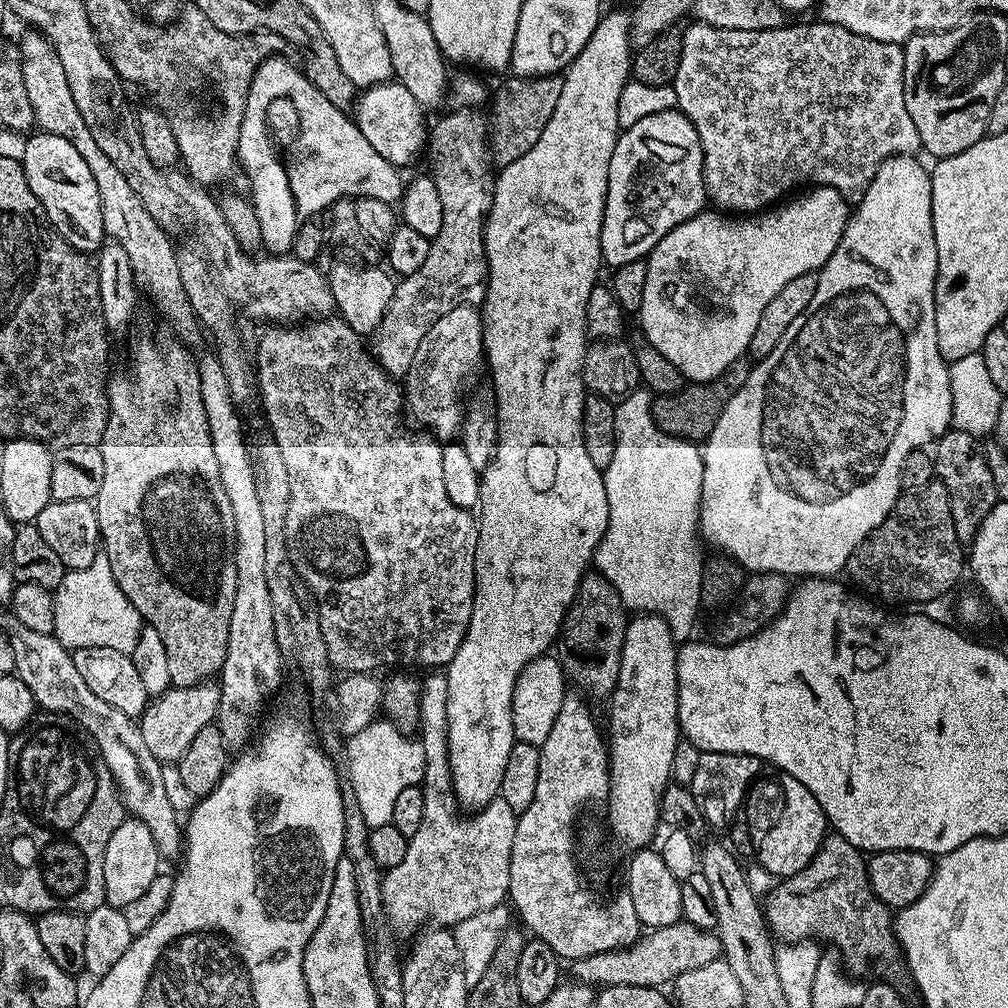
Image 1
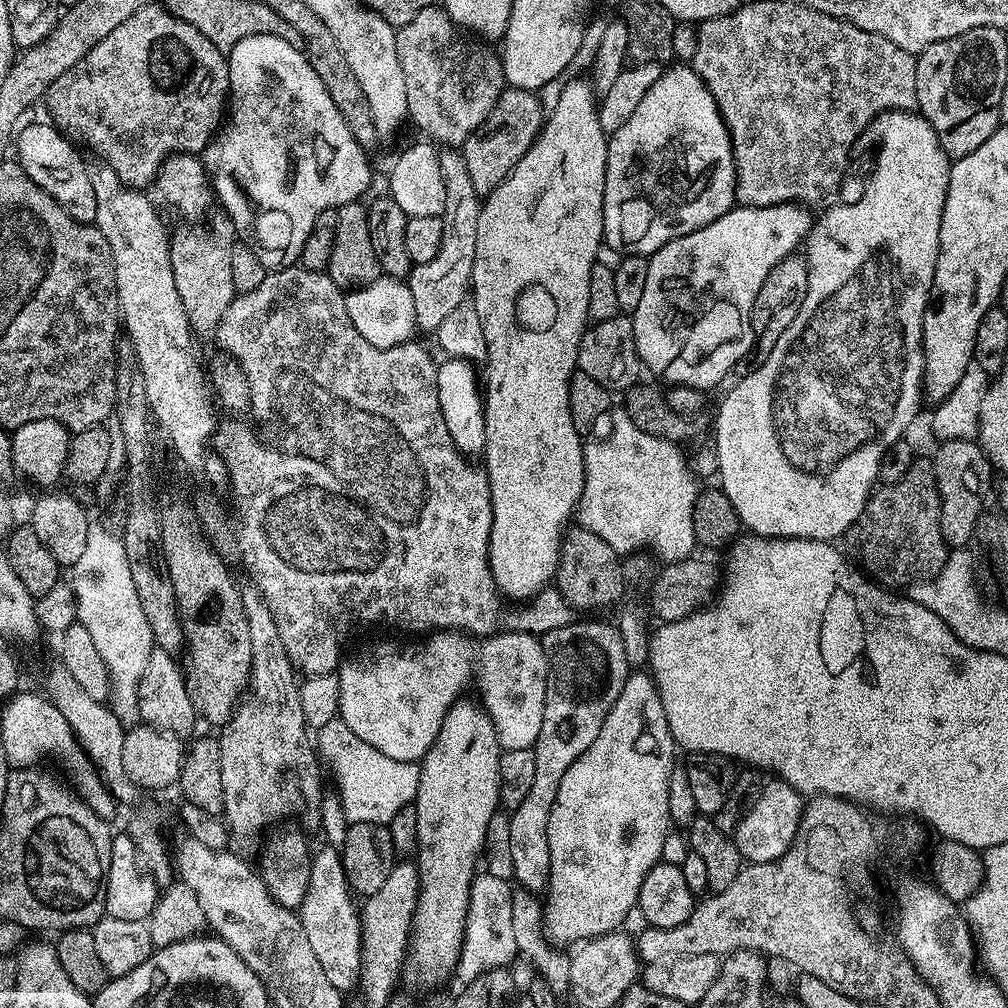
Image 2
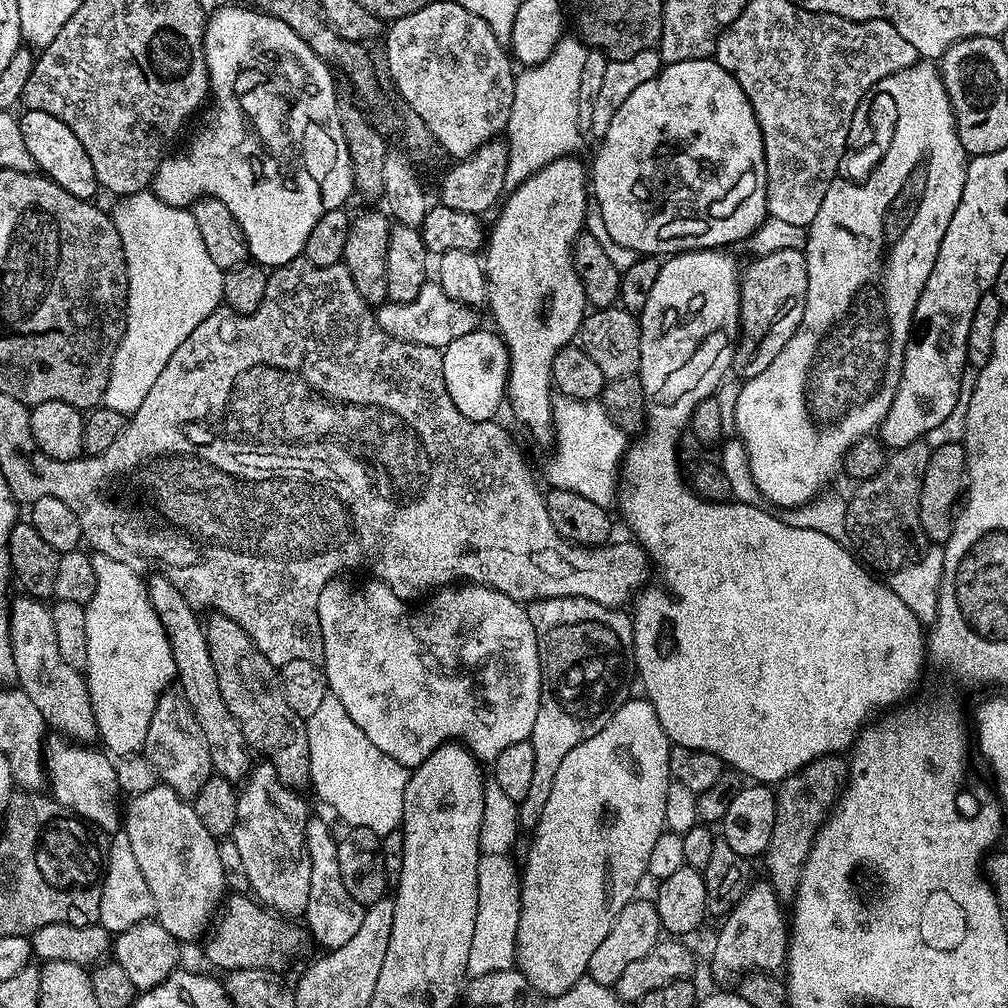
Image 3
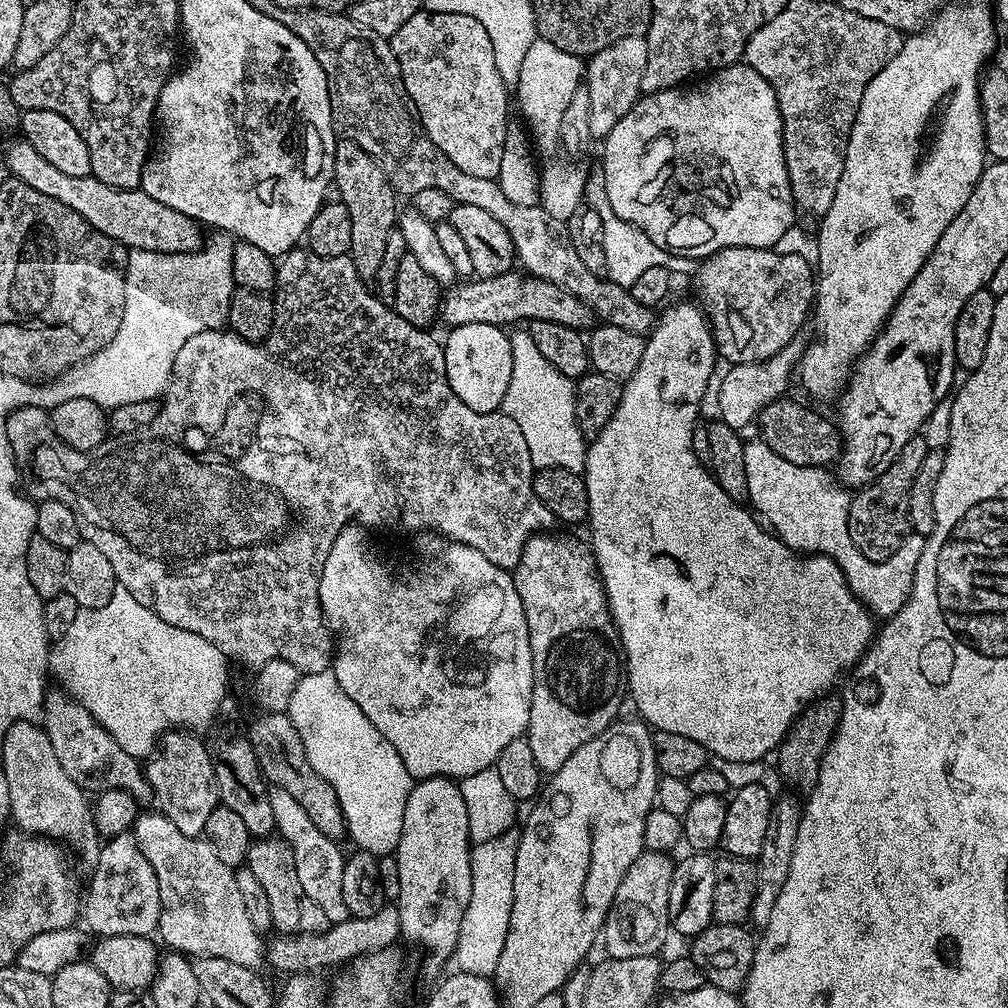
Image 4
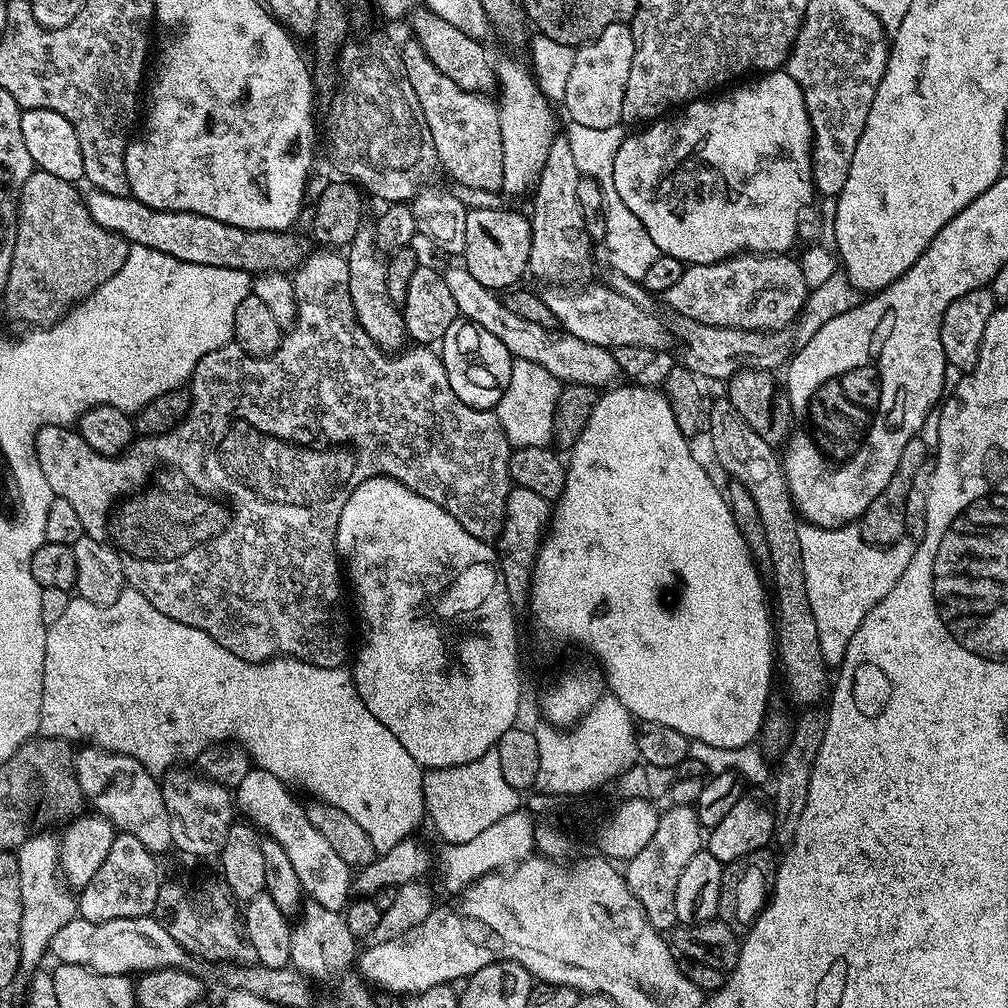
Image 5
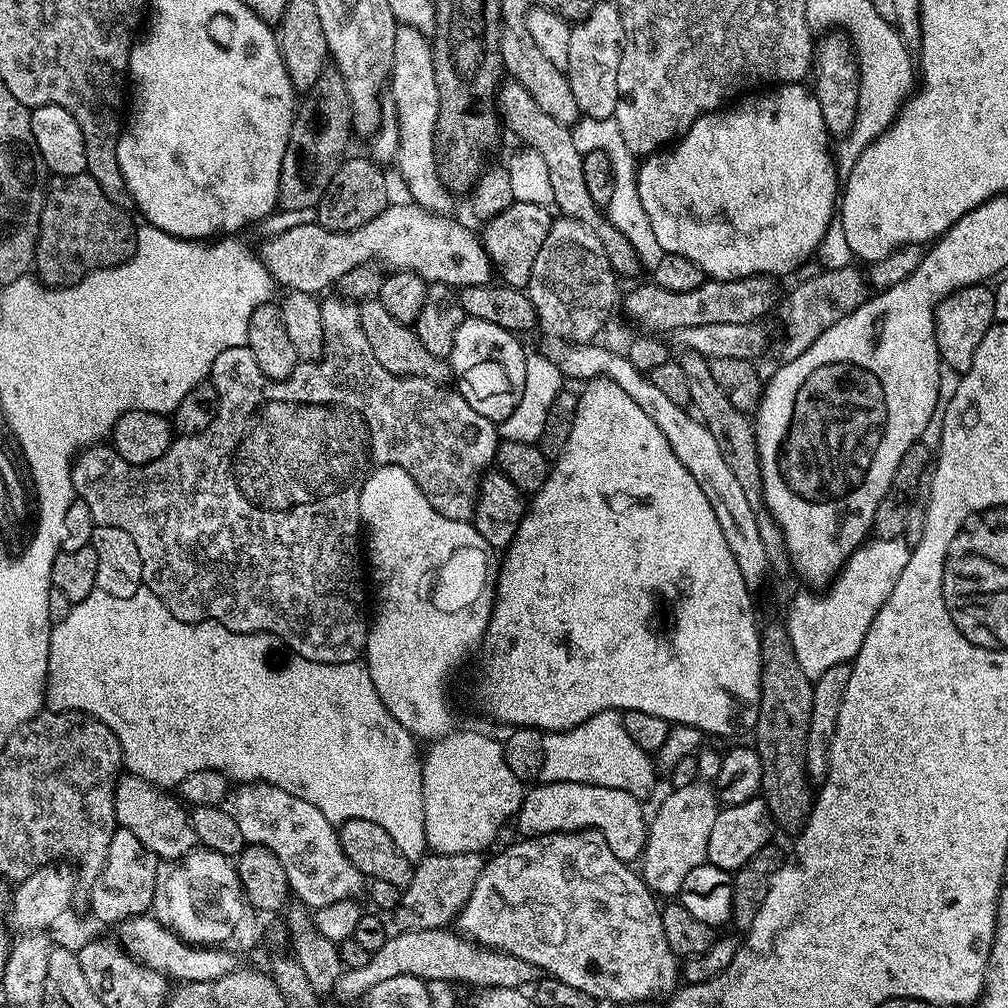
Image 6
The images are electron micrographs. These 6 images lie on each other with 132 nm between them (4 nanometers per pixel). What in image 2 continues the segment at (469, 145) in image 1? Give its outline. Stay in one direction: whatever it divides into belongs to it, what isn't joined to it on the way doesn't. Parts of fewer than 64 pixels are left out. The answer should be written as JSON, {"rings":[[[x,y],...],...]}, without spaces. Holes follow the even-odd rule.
{"rings":[[[444,150],[439,155],[446,184],[442,246],[438,246],[438,254],[434,254],[430,262],[415,265],[406,277],[408,289],[414,298],[416,323],[421,329],[428,330],[442,326],[448,315],[469,299],[474,250],[478,246],[478,214],[482,203],[481,197],[474,190],[474,182],[470,182],[470,170],[466,170],[463,155],[456,150]]]}

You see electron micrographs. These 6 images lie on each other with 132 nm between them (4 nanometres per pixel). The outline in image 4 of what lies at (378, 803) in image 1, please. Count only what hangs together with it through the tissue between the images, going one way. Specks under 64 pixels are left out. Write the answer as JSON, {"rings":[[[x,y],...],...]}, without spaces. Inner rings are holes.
{"rings":[[[330,670],[301,675],[286,715],[294,722],[306,746],[310,766],[334,786],[348,824],[347,835],[356,839],[355,847],[359,851],[368,852],[368,788],[412,788],[414,783],[402,758],[398,758],[398,750],[374,730],[374,722],[358,710]]]}

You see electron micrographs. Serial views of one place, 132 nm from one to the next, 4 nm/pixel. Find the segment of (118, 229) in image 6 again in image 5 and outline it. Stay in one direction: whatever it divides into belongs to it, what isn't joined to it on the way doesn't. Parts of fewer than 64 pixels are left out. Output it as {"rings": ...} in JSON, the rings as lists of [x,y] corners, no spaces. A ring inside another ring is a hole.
{"rings":[[[34,170],[26,178],[26,186],[20,191],[20,203],[16,214],[16,241],[10,262],[10,274],[2,289],[4,308],[10,315],[22,320],[33,329],[45,328],[64,319],[80,301],[90,294],[88,268],[97,268],[97,281],[114,278],[128,261],[129,243],[118,234],[106,230],[90,216],[84,204],[81,189],[73,181],[54,178],[54,174]]]}

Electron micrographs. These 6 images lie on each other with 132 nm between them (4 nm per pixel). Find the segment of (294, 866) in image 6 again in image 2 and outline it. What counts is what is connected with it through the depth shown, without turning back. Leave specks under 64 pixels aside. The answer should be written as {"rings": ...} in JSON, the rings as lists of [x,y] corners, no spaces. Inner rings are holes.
{"rings":[[[331,846],[323,847],[315,849],[310,868],[310,886],[306,898],[300,904],[298,915],[302,930],[306,930],[306,939],[314,949],[327,981],[344,994],[347,988],[355,989],[360,978],[361,913],[358,904],[355,904],[354,893],[348,886],[340,850]]]}

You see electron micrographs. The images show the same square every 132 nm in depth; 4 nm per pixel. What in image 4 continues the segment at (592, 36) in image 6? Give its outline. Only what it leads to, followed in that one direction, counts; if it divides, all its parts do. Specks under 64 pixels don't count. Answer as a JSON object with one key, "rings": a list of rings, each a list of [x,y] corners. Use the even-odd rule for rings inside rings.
{"rings":[[[631,36],[622,38],[622,42],[614,42],[606,46],[606,50],[598,50],[586,64],[586,86],[590,90],[590,134],[593,138],[603,138],[626,118],[626,114],[636,105],[642,93],[642,74],[646,74],[646,62],[648,61],[648,42],[643,36]]]}

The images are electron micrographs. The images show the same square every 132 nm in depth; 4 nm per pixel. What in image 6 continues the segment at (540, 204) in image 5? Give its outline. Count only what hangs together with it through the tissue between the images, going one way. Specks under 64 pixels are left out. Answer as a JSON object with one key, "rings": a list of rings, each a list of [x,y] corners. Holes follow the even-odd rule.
{"rings":[[[553,219],[546,242],[542,242],[538,258],[534,258],[534,270],[530,270],[526,289],[537,311],[539,331],[553,336],[556,342],[587,344],[595,341],[612,307],[615,304],[617,307],[616,280],[618,273],[607,260],[606,250],[594,229],[576,220]]]}

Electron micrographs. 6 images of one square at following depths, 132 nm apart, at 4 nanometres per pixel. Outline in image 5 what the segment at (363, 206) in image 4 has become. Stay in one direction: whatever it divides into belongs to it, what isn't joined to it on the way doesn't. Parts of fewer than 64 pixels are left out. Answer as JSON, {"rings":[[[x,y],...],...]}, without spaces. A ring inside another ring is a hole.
{"rings":[[[371,223],[360,225],[358,234],[346,245],[346,259],[350,270],[350,302],[354,302],[356,321],[370,334],[370,342],[379,346],[381,351],[396,354],[405,347],[408,331],[404,325],[404,314],[390,298],[386,287],[388,265],[379,248],[376,247],[376,230]]]}

